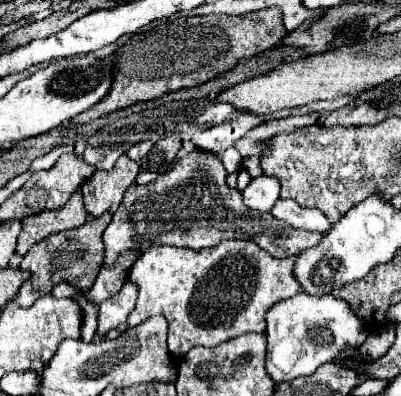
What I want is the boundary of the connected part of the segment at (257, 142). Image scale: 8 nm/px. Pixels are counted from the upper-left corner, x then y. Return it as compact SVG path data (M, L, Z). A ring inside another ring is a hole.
M310 112L310 114L300 114L300 116L288 116L280 120L270 120L262 122L260 126L252 128L242 140L236 142L236 150L244 158L244 168L250 172L250 176L260 176L262 166L260 160L264 156L264 146L280 132L294 132L298 128L306 128L316 124L320 118L320 112Z

